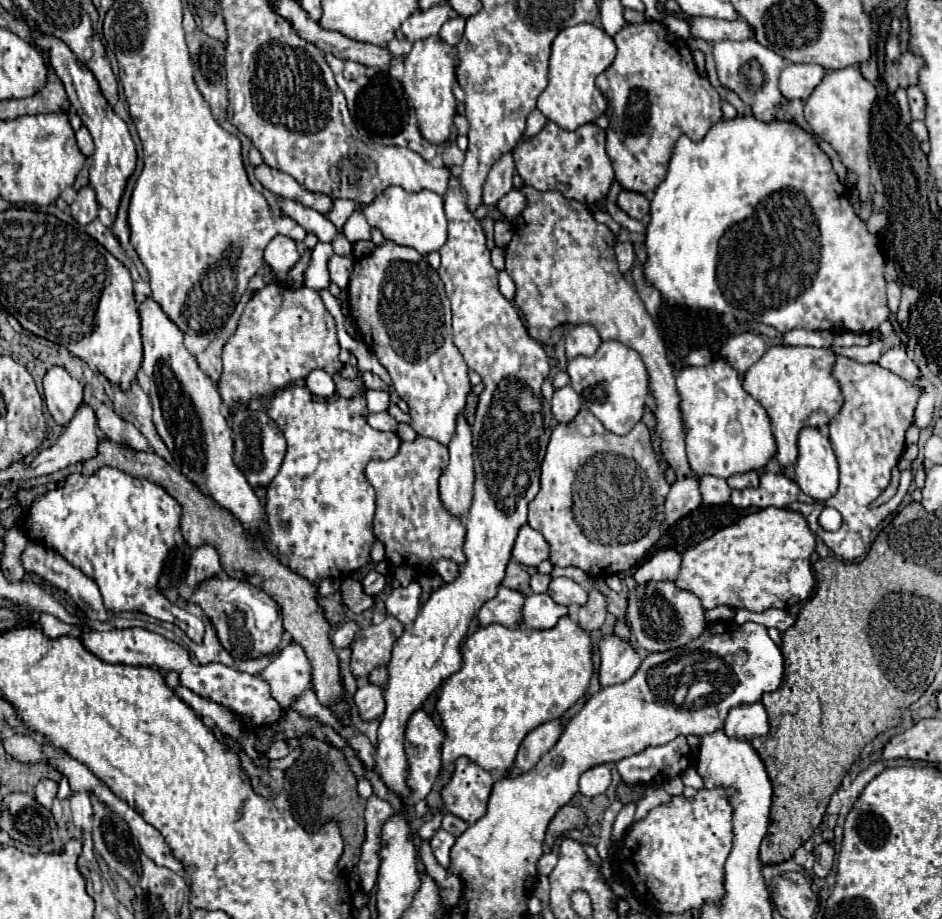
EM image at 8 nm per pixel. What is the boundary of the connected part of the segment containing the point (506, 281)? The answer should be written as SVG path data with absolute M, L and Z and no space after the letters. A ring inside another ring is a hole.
M505 270L499 272L499 292L501 292L507 300L511 300L511 298L515 296L515 284L513 284L513 280L509 278L509 274L507 274Z

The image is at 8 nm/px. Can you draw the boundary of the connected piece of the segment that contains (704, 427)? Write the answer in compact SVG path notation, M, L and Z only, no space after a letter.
M715 358L709 366L695 368L687 366L677 376L677 392L679 392L679 412L683 418L685 428L685 450L691 470L697 476L713 474L719 478L729 478L733 474L749 472L749 470L761 470L775 454L775 440L771 434L769 418L763 406L753 400L741 386L739 374L721 358Z

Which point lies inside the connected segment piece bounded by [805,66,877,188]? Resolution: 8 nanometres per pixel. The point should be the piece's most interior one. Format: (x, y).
(839, 110)

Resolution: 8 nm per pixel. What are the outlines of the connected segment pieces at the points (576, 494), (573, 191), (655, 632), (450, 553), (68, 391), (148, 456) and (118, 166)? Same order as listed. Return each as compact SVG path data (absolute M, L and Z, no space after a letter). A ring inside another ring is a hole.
M587 408L551 432L545 458L541 462L541 490L529 502L529 526L541 532L551 548L549 562L555 566L577 566L589 576L611 576L639 564L661 538L663 504L669 482L655 456L651 432L643 422L623 436L611 434Z
M547 122L537 136L529 140L521 138L513 150L513 158L519 176L527 186L541 192L559 190L565 198L575 198L583 204L593 204L605 198L613 182L611 160L605 152L605 132L597 124L583 124L569 132L555 126L555 122Z
M649 582L629 596L629 624L635 644L647 652L667 652L695 640L707 626L699 598L677 588L673 582Z
M417 436L413 442L401 440L399 452L387 460L371 460L365 466L365 478L377 492L377 512L373 534L385 544L385 560L401 586L431 572L439 558L465 562L463 538L465 526L451 516L439 500L439 476L447 466L447 446L433 438Z
M53 366L43 376L43 396L55 422L67 426L83 402L83 384L63 366Z
M107 438L99 440L97 446L97 456L95 458L87 458L87 462L83 462L83 474L93 474L99 466L117 466L121 470L125 470L127 474L135 476L135 478L145 478L149 482L159 484L163 490L167 490L167 494L171 494L183 508L183 516L181 516L181 532L185 542L191 548L203 546L203 544L211 544L217 554L219 554L219 562L223 566L223 570L237 580L243 582L251 582L253 586L259 586L261 590L265 590L281 608L281 618L283 618L283 628L293 636L293 642L299 644L307 658L311 660L313 666L313 688L317 698L329 706L337 716L343 716L349 708L343 700L343 684L341 684L341 676L339 676L339 666L337 666L337 652L329 642L329 622L323 618L321 608L317 606L317 598L315 598L315 586L297 576L295 572L291 572L287 566L283 566L273 554L269 554L263 548L263 542L259 538L253 538L249 534L245 534L245 530L241 528L241 524L223 508L219 508L211 498L203 496L197 486L193 482L189 482L179 470L171 468L163 458L159 458L155 452L139 452L133 450L129 446L123 446L119 442L111 442ZM337 696L341 698L341 704L335 706L333 702L337 700Z
M37 28L31 30L31 38L43 52L49 54L51 68L55 70L55 74L63 82L71 106L81 116L83 124L89 128L89 132L93 136L95 152L93 152L93 162L89 168L89 184L97 194L97 202L101 206L105 206L111 212L111 216L115 216L117 206L123 196L123 190L125 190L125 182L133 174L135 162L137 162L135 144L131 140L127 124L115 114L111 104L103 98L103 94L99 90L99 82L91 74L91 70L87 70L87 66L83 62L79 62L79 58L75 58L75 54L71 52L71 48L65 42L61 42L59 38L51 38L49 34L43 34Z

